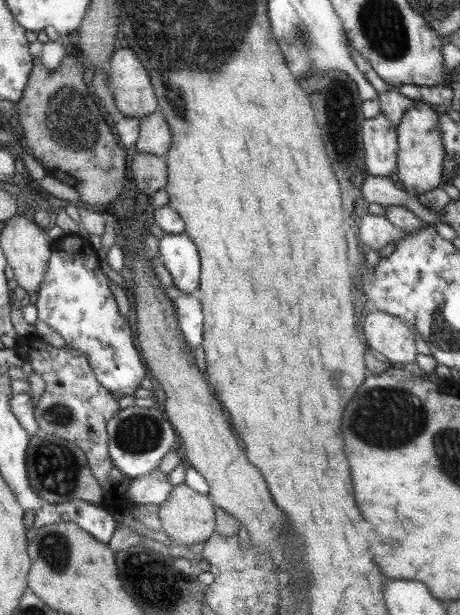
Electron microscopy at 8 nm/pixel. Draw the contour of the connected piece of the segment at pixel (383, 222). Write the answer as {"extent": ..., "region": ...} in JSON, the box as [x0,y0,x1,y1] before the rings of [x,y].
{"extent":[358,215,406,251],"region":[[[364,215],[360,222],[358,241],[362,249],[368,251],[370,249],[384,248],[386,244],[406,237],[406,232],[401,228],[395,227],[388,218],[380,215]]]}

